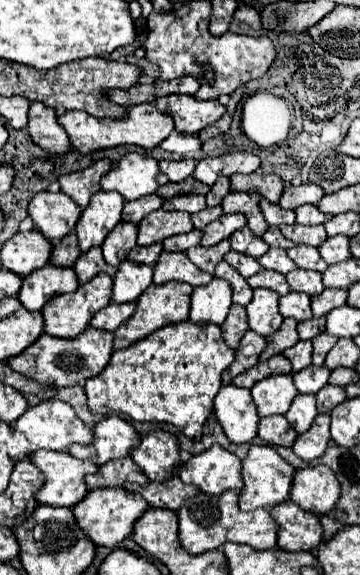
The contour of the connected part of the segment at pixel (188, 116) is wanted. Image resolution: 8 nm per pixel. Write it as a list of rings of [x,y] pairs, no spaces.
[[[188,94],[162,96],[154,104],[160,112],[174,118],[176,130],[182,134],[200,132],[202,128],[214,124],[226,112],[226,108],[218,100],[200,102]]]

